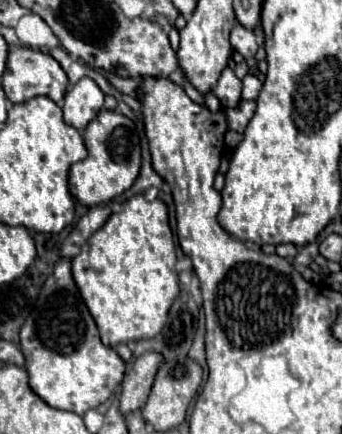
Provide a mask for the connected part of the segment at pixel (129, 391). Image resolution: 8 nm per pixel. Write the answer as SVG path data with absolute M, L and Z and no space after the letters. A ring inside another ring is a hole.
M144 353L142 357L136 359L134 367L124 377L124 383L122 383L122 393L120 393L120 413L122 415L128 415L144 407L160 361L162 357L158 353Z

